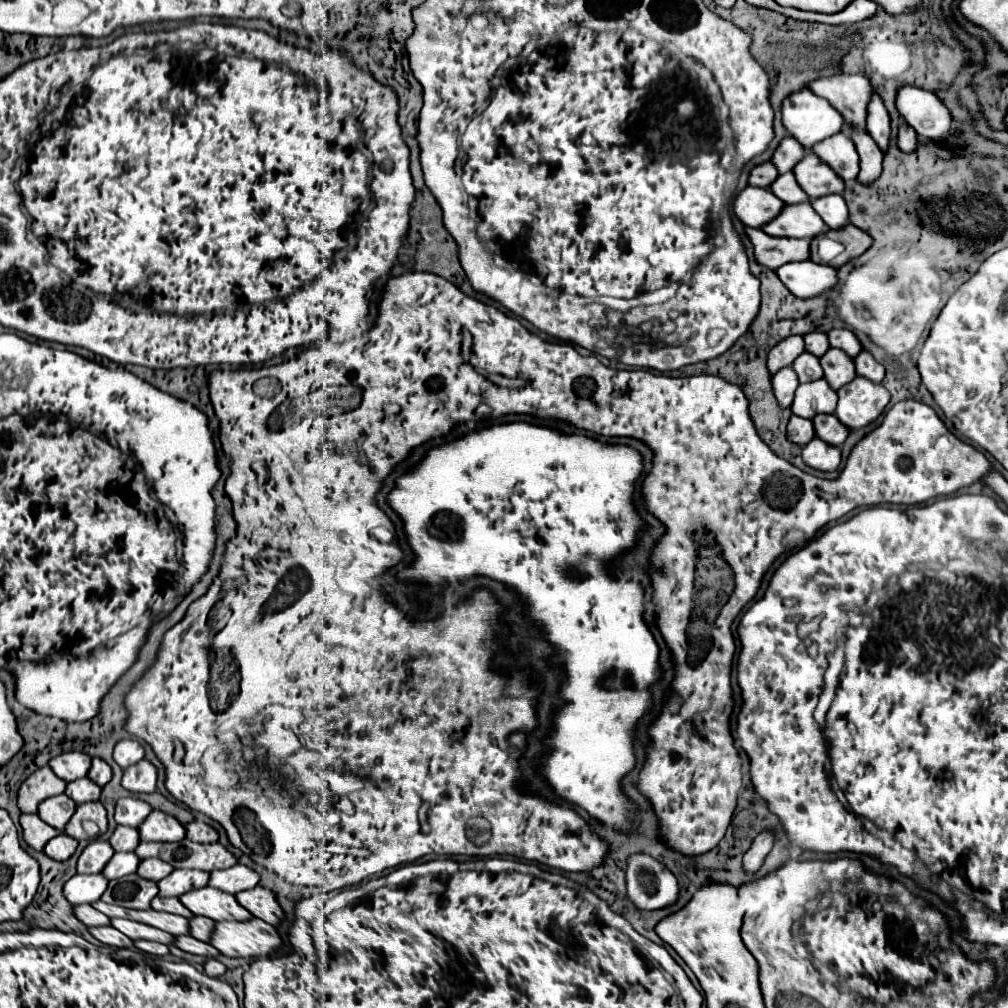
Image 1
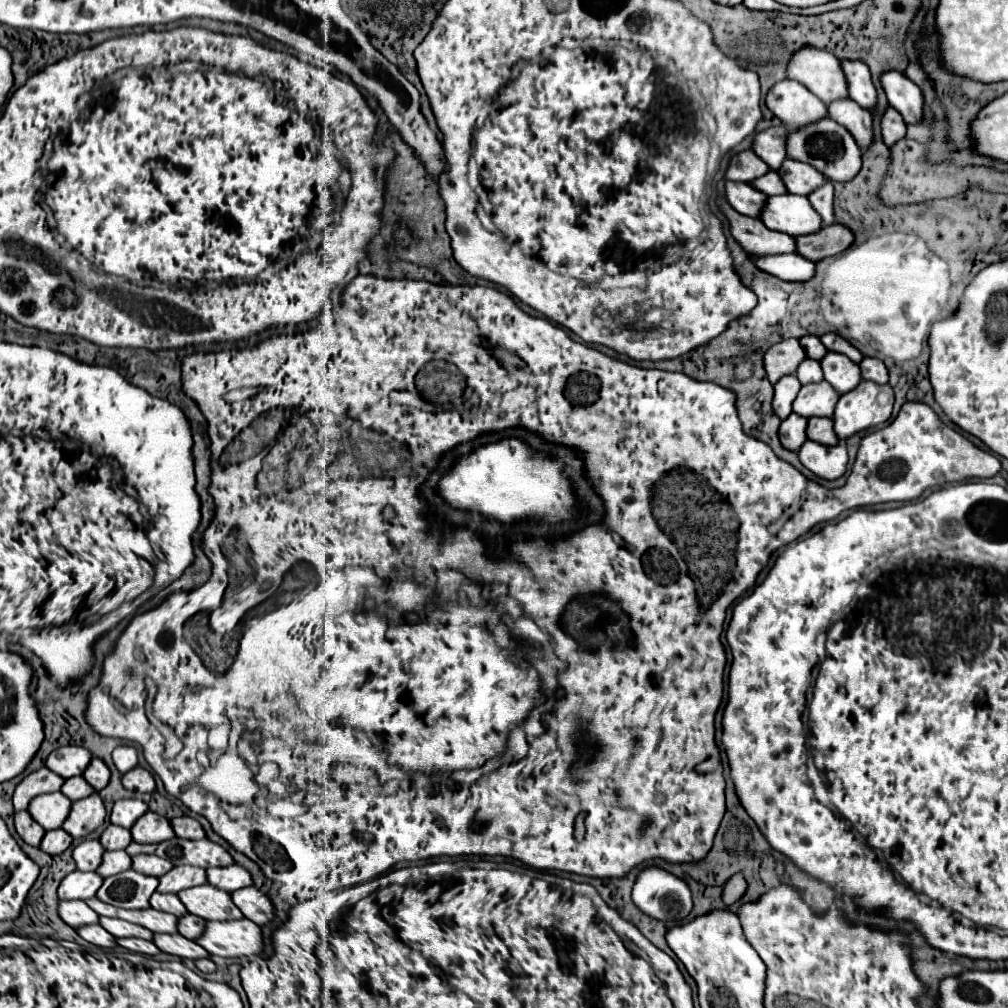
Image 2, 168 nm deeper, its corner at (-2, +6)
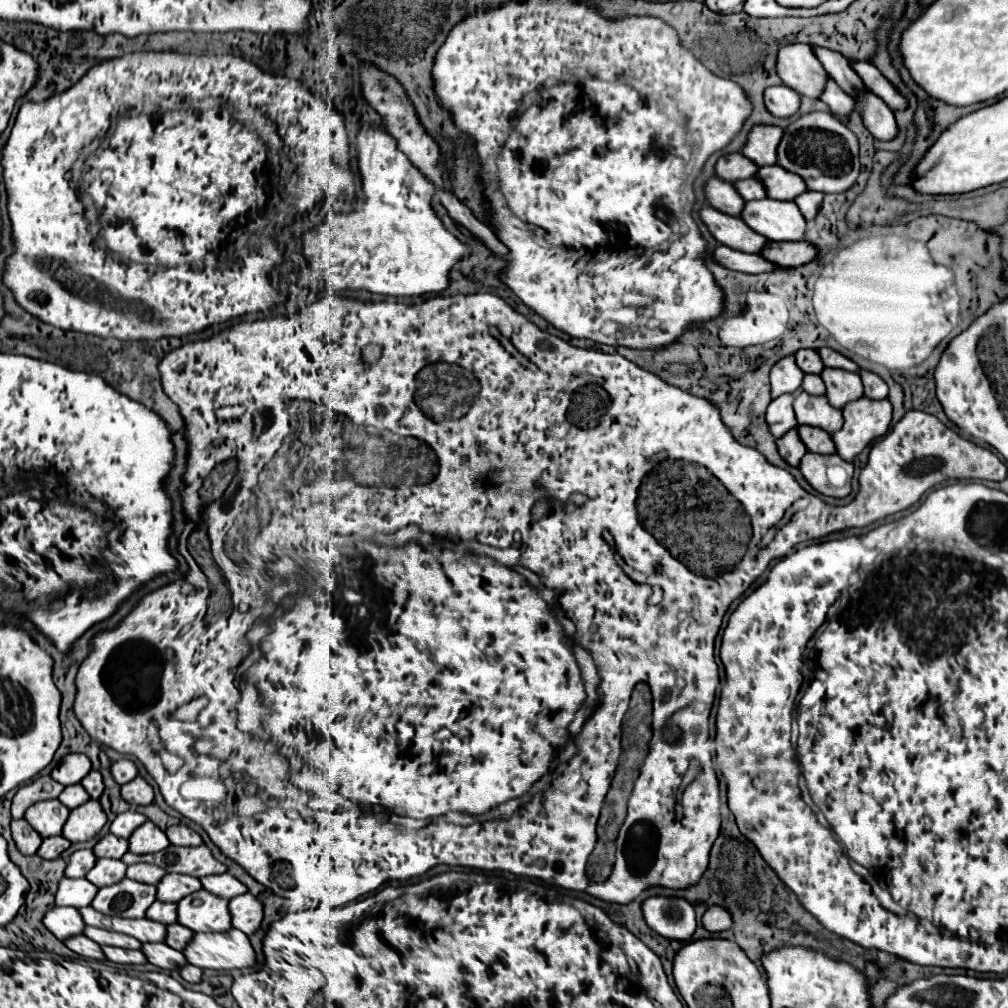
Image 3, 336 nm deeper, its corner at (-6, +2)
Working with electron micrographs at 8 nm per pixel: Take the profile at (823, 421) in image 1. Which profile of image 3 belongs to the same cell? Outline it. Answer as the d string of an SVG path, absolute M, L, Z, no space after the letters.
M798 426L798 436L808 452L814 452L814 454L834 454L836 452L832 438L820 428Z

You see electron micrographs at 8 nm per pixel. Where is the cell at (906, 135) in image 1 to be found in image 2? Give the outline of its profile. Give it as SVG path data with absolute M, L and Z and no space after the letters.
M888 108L888 112L882 118L882 136L884 142L888 146L894 146L898 140L902 140L906 136L906 122L902 120L900 112L896 112L894 108Z

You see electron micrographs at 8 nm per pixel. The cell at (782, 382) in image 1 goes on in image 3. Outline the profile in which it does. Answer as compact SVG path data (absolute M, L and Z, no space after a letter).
M782 394L780 398L772 400L768 410L766 410L766 422L768 422L768 430L774 438L784 436L788 430L792 430L794 426L798 426L794 414L792 414L792 398L794 394Z

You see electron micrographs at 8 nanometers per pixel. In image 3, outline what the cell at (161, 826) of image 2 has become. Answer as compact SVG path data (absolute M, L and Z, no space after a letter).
M144 822L144 826L138 826L128 838L128 844L128 850L132 854L156 854L164 850L170 842L158 826L154 826L152 822Z

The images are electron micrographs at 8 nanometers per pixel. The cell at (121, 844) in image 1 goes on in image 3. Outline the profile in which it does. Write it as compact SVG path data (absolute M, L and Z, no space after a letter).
M106 834L92 850L96 858L122 858L128 852L128 840L122 840L114 834Z

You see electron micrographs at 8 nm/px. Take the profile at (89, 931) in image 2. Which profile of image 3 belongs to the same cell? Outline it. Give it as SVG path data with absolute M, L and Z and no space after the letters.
M82 934L64 940L64 944L66 944L72 952L76 952L78 956L82 956L82 958L86 958L86 960L104 960L104 954L102 954L100 946L96 946L96 942L84 938Z

